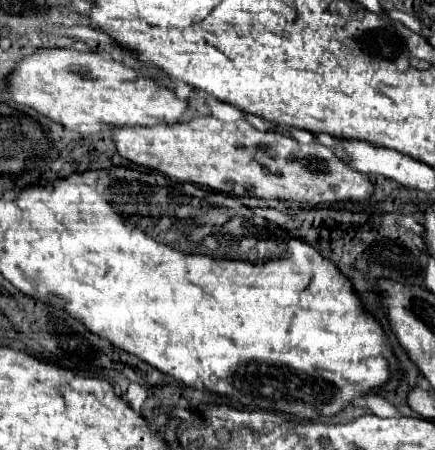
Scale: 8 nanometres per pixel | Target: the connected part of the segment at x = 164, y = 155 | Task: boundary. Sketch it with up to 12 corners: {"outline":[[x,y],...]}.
{"outline":[[195,117],[117,127],[131,163],[233,197],[365,203],[321,143]]}

